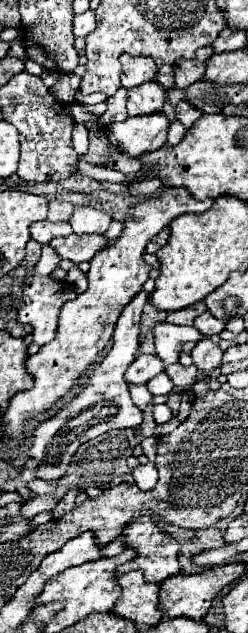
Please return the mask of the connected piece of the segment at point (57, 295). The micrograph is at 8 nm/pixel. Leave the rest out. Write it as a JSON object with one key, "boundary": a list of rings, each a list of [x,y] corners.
{"boundary":[[[44,245],[42,247],[42,277],[28,277],[26,283],[24,283],[24,301],[22,305],[18,307],[18,321],[20,323],[30,323],[32,325],[32,335],[34,335],[34,341],[38,345],[44,345],[48,341],[54,339],[54,331],[56,331],[56,325],[58,325],[58,313],[62,309],[62,305],[70,299],[76,297],[76,291],[70,283],[62,283],[62,281],[54,281],[50,279],[50,271],[56,269],[60,263],[60,255],[54,251],[54,247],[48,247]]]}

